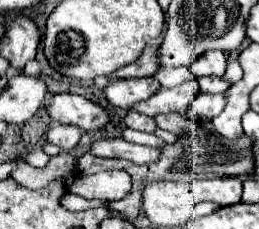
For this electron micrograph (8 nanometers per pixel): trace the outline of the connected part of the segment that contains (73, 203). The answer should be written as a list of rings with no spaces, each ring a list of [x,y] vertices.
[[[67,193],[67,195],[61,199],[61,203],[63,203],[63,207],[69,209],[69,211],[83,211],[83,209],[89,209],[89,207],[105,207],[105,205],[107,205],[107,201],[99,201],[99,199],[95,199],[95,201],[85,201],[85,199],[81,199],[81,197],[73,195],[73,193]]]

